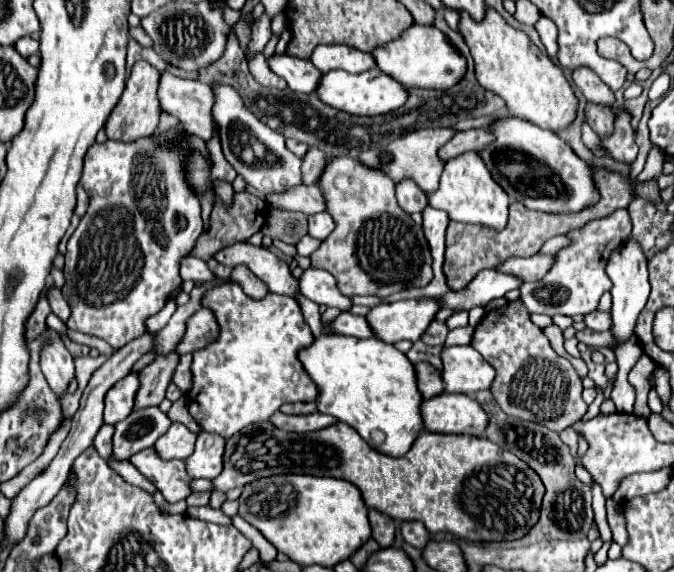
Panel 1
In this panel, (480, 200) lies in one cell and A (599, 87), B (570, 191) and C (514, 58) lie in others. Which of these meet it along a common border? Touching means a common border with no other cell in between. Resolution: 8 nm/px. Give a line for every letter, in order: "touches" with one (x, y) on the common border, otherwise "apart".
A: apart
B: touches (493, 178)
C: apart

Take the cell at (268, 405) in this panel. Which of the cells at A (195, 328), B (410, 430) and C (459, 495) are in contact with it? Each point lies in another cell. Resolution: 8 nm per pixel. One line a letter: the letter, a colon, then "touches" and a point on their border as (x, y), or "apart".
A: touches (218, 328)
B: touches (305, 368)
C: touches (247, 425)

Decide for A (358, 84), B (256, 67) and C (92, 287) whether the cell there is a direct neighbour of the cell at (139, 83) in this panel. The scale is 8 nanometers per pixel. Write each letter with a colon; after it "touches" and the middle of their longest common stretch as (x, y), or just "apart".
A: apart
B: apart
C: touches (129, 142)

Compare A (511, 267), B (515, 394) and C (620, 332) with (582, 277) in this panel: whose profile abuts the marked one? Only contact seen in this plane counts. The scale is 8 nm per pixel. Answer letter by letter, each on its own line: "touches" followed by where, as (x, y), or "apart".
A: touches (545, 273)
B: touches (523, 305)
C: touches (607, 264)

